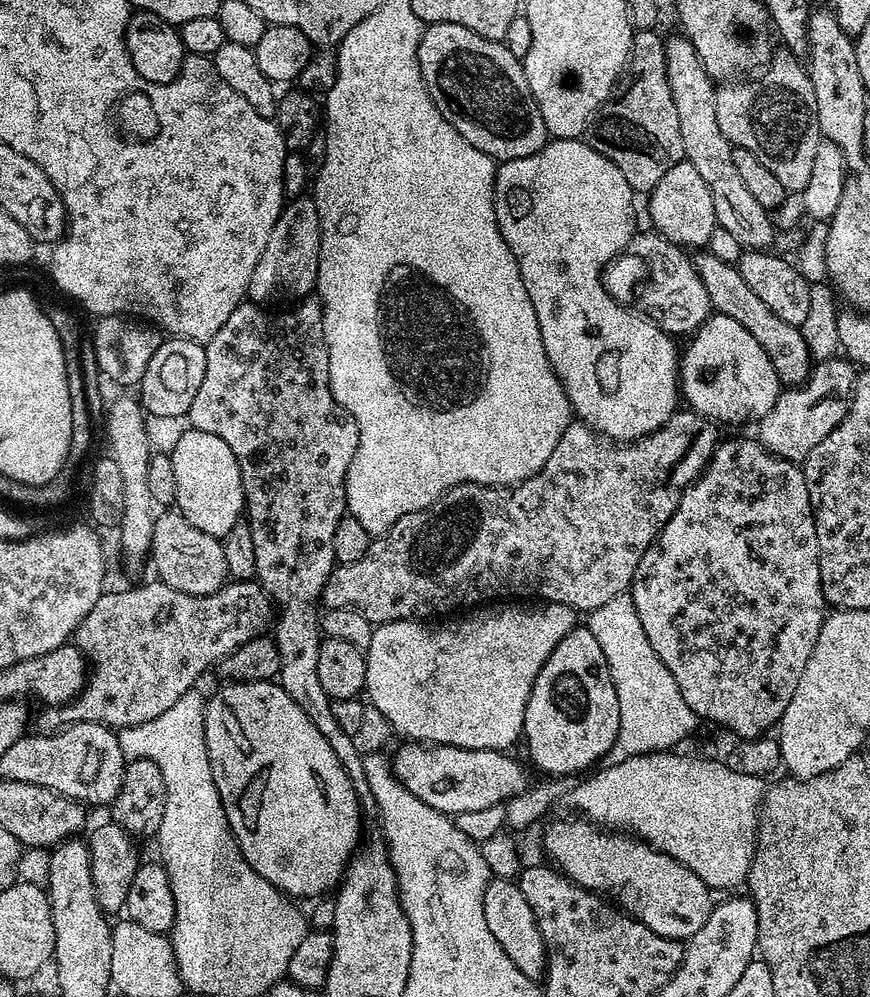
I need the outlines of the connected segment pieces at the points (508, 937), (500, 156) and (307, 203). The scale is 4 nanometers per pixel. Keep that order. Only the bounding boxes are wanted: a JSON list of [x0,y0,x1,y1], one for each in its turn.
[[482,879,548,981],[418,22,550,162],[247,196,321,304]]

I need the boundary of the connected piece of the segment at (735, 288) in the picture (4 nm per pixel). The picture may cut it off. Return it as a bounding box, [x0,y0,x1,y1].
[694,250,814,386]

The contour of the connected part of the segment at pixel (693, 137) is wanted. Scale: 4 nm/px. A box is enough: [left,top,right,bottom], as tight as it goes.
[664,35,777,249]

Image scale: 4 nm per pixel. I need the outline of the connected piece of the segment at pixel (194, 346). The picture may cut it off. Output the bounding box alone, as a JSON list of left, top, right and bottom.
[138,338,206,417]

